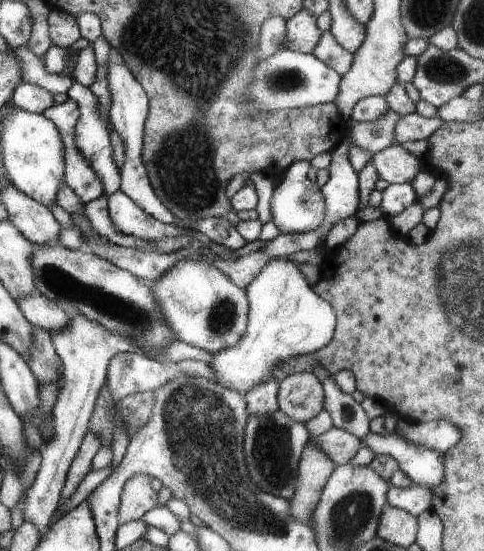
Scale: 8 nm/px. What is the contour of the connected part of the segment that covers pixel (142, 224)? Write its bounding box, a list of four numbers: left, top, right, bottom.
[107,192,189,241]

